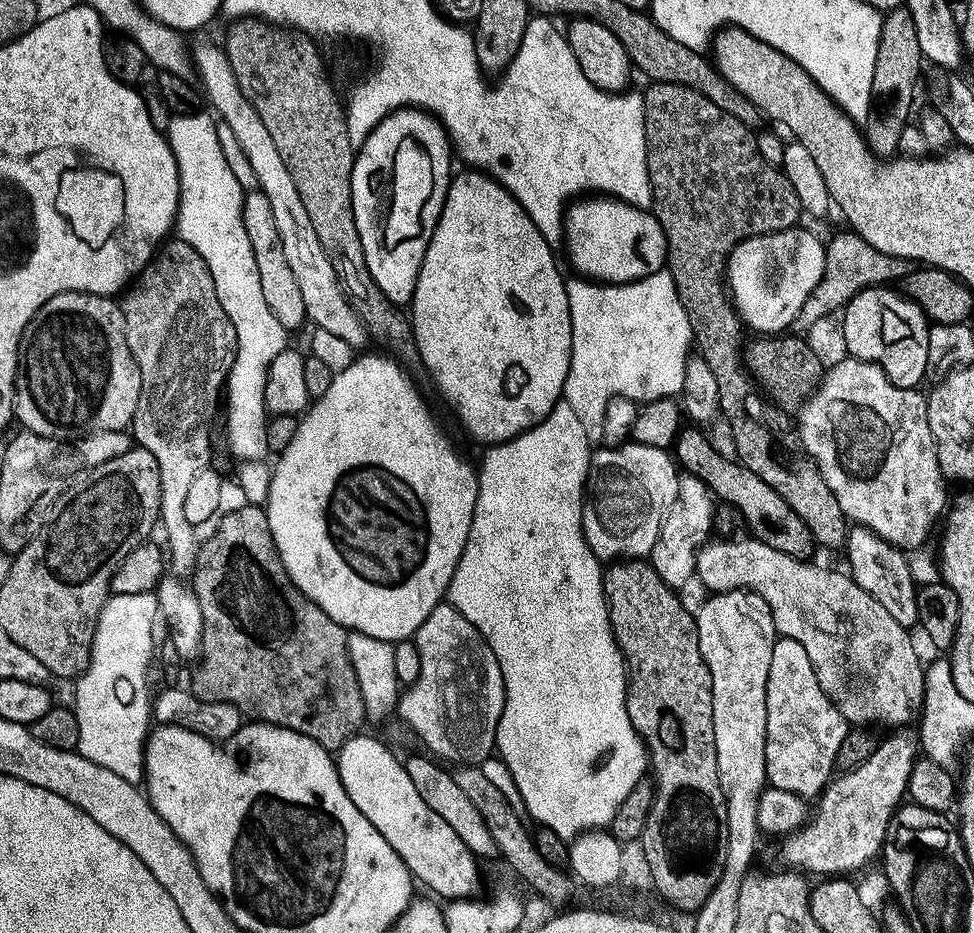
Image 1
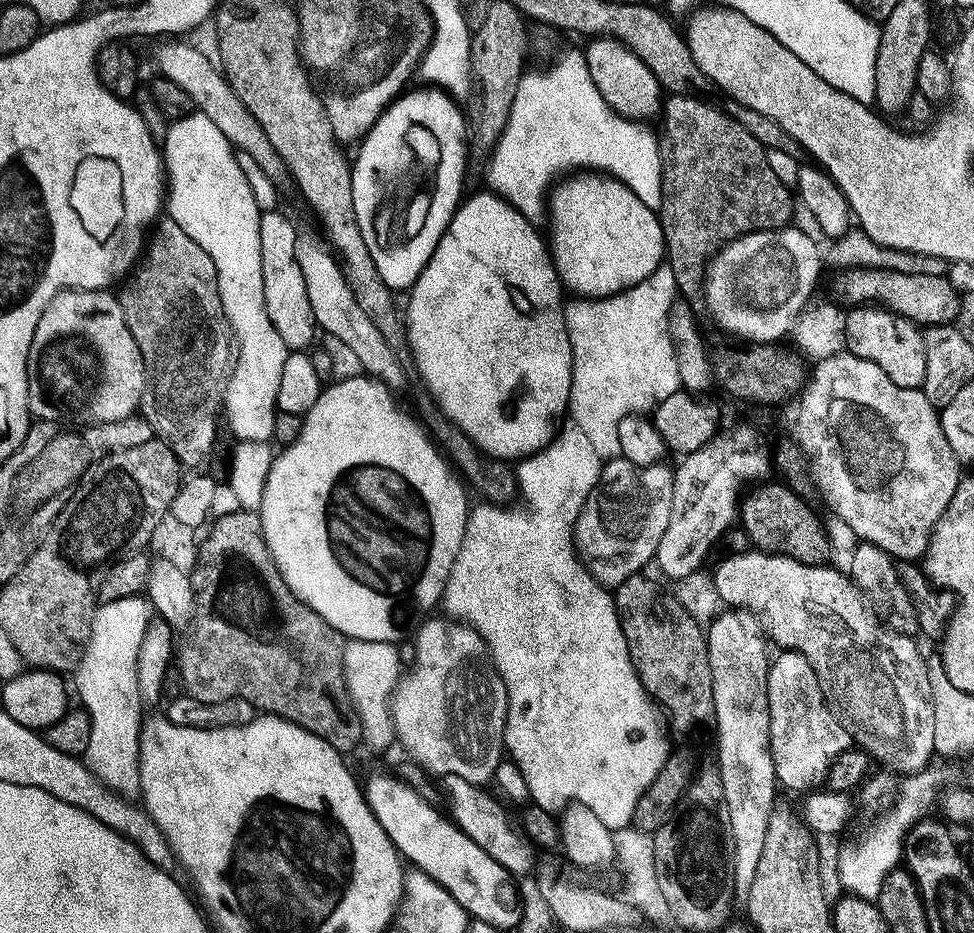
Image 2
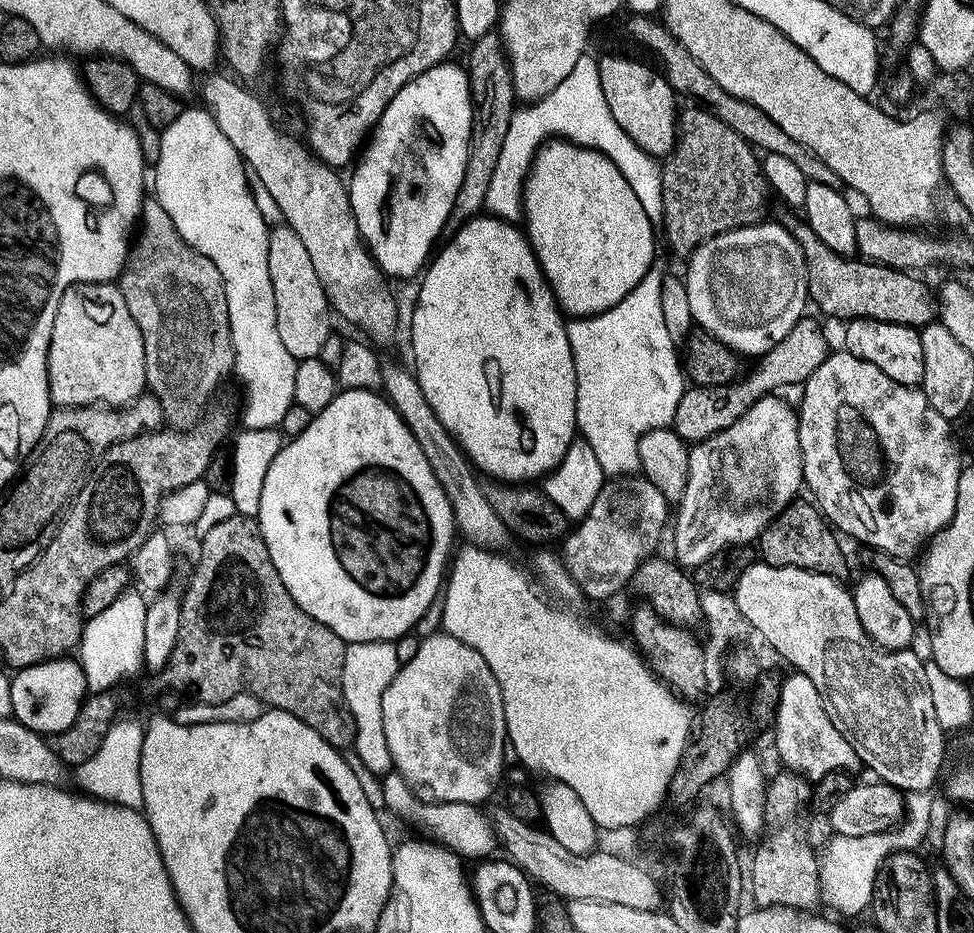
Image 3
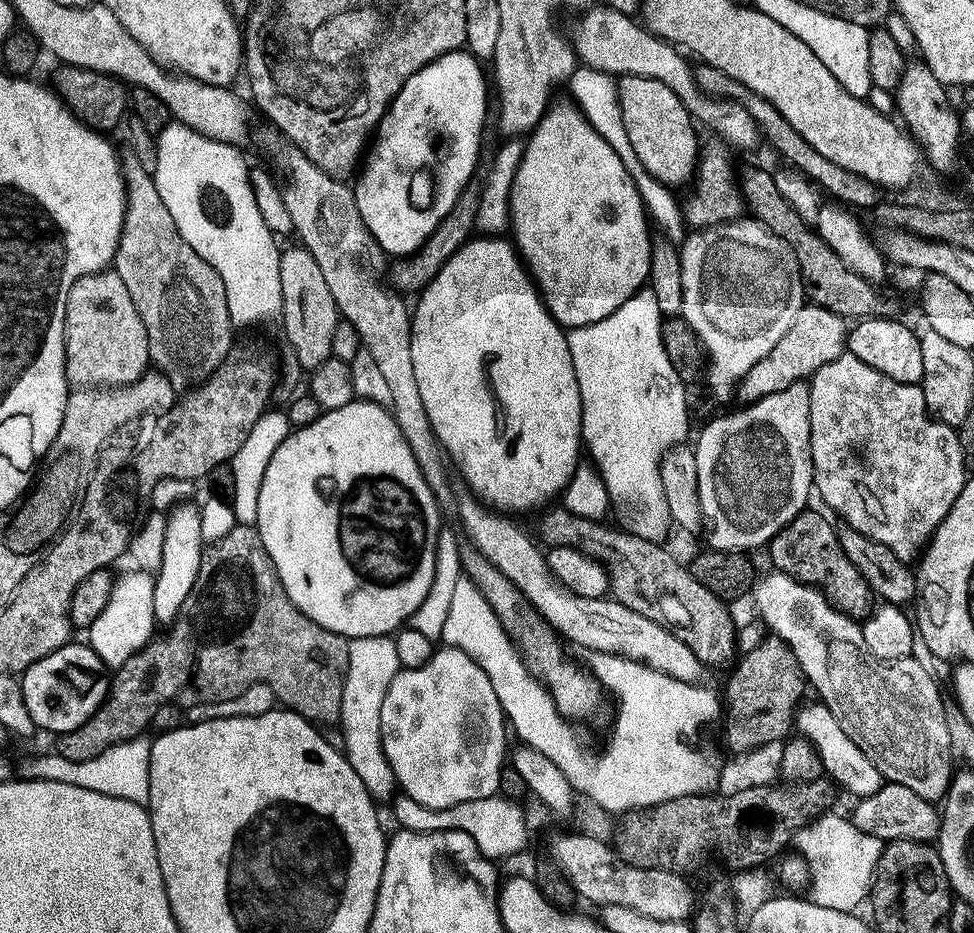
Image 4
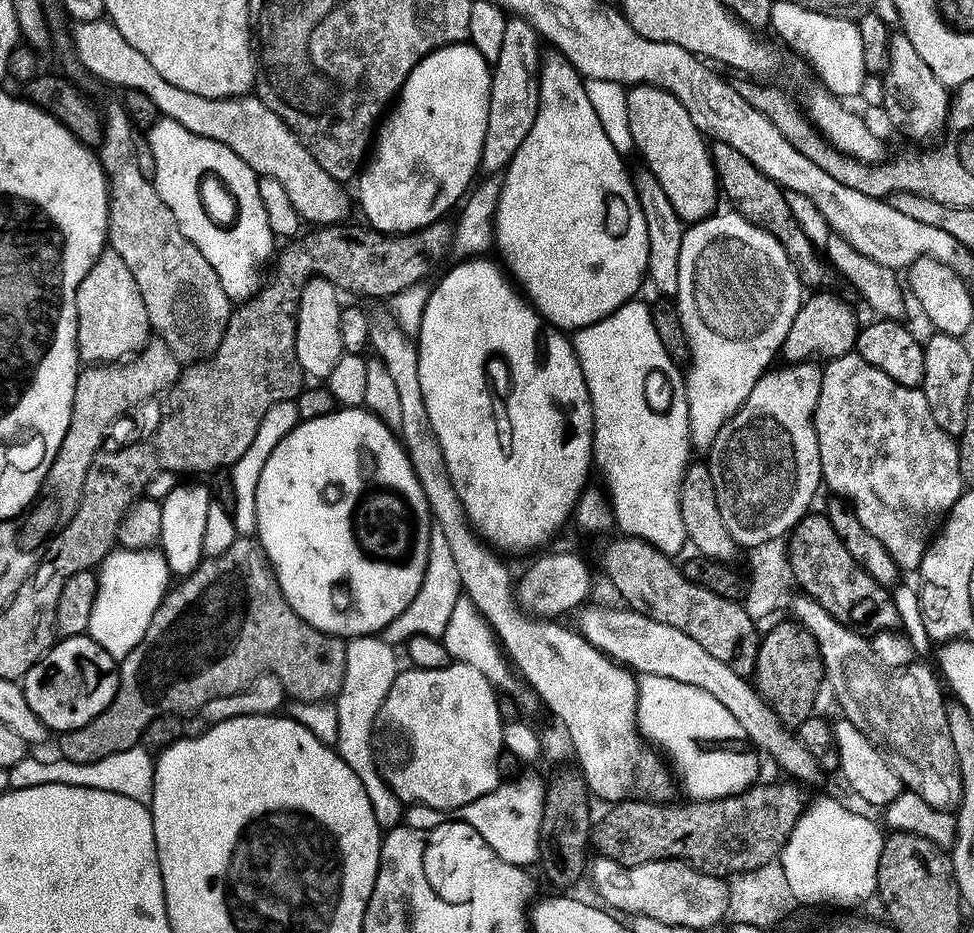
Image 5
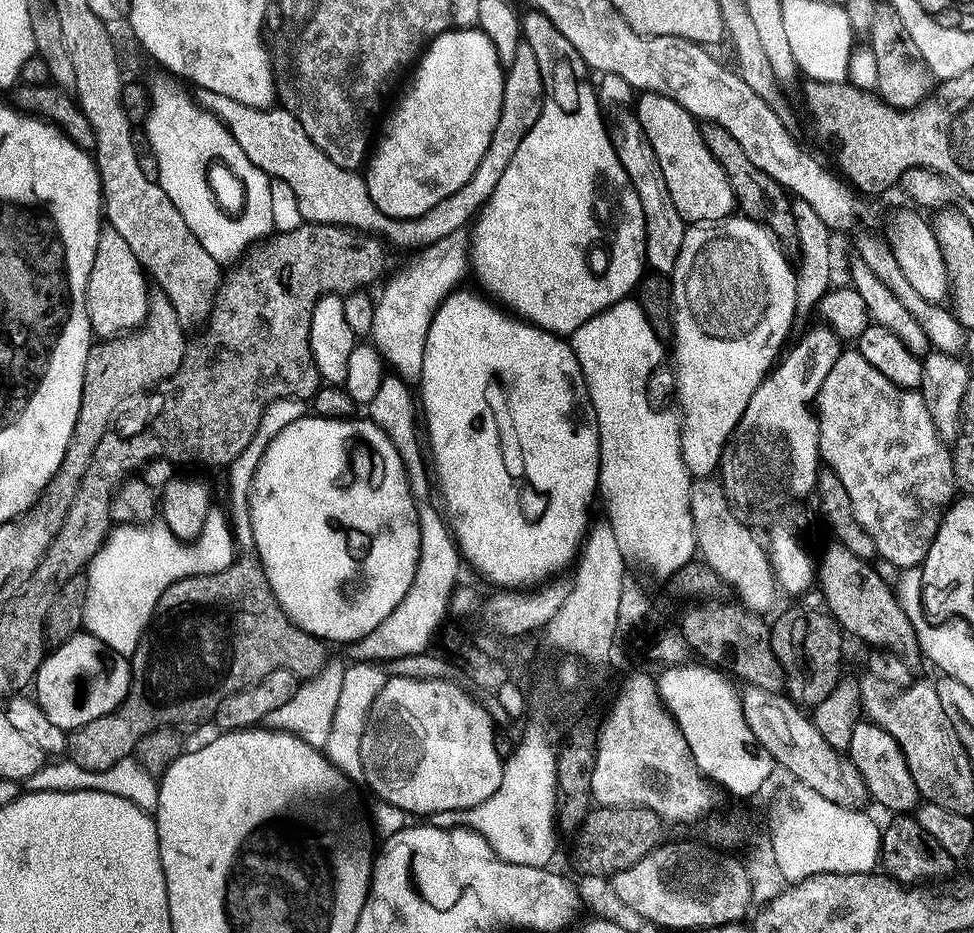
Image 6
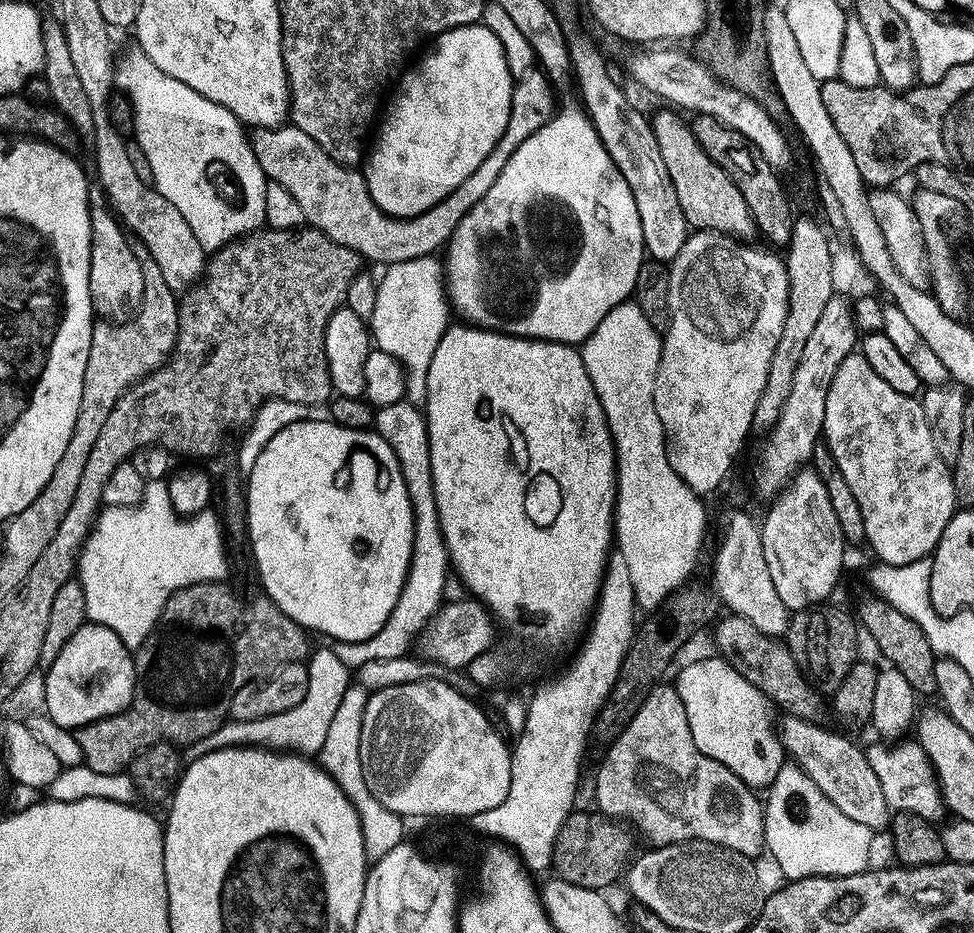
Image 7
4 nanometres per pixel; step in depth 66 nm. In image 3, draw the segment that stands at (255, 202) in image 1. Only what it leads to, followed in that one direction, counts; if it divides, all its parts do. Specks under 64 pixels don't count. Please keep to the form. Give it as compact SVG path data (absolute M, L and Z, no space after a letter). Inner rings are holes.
M276 226L268 234L268 265L270 281L277 302L277 326L283 346L297 361L314 360L319 357L328 336L333 335L333 313L330 311L327 295L310 262L306 245L294 230L287 226Z

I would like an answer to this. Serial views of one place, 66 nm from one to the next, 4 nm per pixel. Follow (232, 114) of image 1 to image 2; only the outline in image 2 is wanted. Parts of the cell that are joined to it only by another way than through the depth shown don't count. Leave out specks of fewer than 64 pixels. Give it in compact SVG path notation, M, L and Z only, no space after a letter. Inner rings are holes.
M304 234L297 235L296 238L298 266L302 266L302 278L306 281L307 294L310 297L311 309L314 310L317 327L325 335L339 338L346 346L352 347L361 369L372 379L382 381L393 392L409 387L410 381L406 371L398 364L396 356L392 354L376 324L359 303L341 265L326 248L324 250L320 246L321 241L317 240Z

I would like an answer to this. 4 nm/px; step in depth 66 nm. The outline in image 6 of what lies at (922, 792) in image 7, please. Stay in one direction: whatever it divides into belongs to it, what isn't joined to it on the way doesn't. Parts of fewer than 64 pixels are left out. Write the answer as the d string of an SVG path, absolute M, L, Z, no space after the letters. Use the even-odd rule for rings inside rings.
M860 720L855 726L848 751L848 757L863 780L869 797L892 814L906 814L913 811L920 802L917 784L910 774L908 763L892 735L869 721Z

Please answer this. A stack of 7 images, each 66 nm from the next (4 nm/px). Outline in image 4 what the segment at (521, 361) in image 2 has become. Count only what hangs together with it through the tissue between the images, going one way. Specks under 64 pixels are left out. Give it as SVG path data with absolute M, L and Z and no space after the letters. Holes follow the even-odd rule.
M469 238L468 241L448 259L446 266L442 266L442 270L438 270L438 274L424 287L424 291L419 293L417 300L420 301L416 304L416 310L414 306L414 311L411 313L414 379L418 382L418 393L421 394L422 403L426 408L427 414L429 414L430 426L433 427L433 432L436 435L439 447L442 446L448 451L448 453L446 453L447 459L454 465L455 471L457 468L457 470L464 475L465 482L472 487L472 491L470 491L471 495L479 498L485 505L491 506L500 514L532 511L532 513L535 513L537 510L543 509L549 502L552 502L547 502L547 500L552 500L555 496L557 499L557 497L563 493L564 489L568 487L568 481L571 480L573 472L575 472L578 467L578 461L576 461L576 459L579 458L580 452L582 456L582 441L580 438L580 427L582 426L582 394L578 390L578 378L574 374L574 362L570 358L570 346L568 345L568 337L565 329L561 328L560 325L557 324L556 319L549 314L547 306L545 306L539 291L537 291L538 285L536 281L529 276L524 262L520 258L520 253L516 251L515 247L513 247L507 239L505 240L506 241L504 241L504 238Z

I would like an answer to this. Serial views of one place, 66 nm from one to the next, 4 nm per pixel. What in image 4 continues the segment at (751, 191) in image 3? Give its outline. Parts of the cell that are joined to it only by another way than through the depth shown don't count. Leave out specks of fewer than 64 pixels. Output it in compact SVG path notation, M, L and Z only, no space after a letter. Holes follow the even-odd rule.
M711 138L699 145L694 179L689 194L682 200L682 217L689 229L712 228L716 224L729 224L745 215L744 195L740 192L738 164L732 161L733 149L719 138Z

